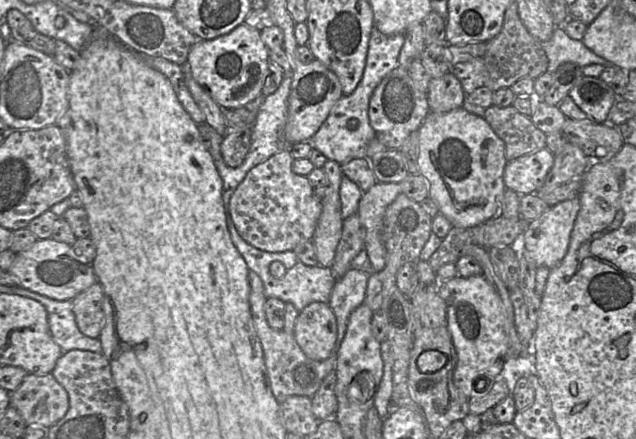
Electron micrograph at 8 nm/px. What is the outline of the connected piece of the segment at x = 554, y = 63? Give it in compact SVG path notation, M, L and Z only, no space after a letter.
M555 27L551 39L541 42L541 44L548 58L547 71L552 74L566 62L574 63L580 67L591 64L600 64L604 67L616 66L596 55L581 40L570 38L562 27Z

